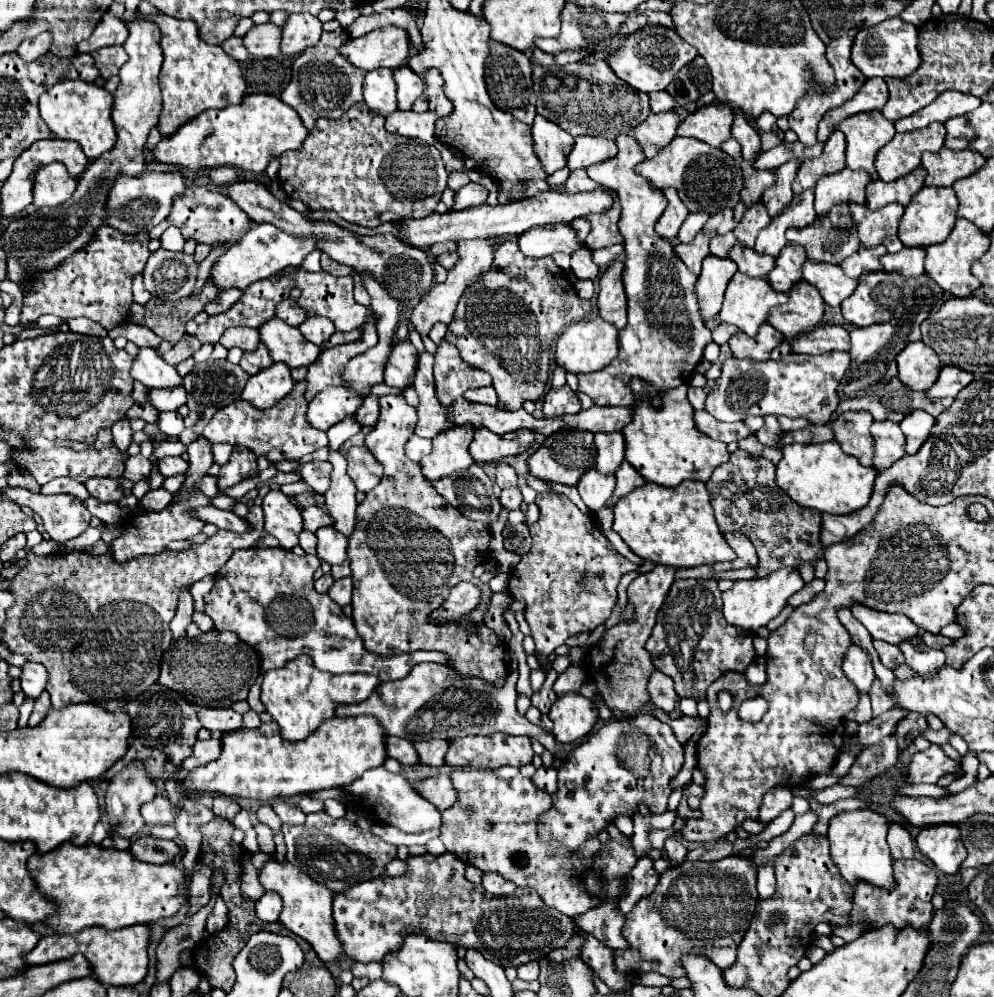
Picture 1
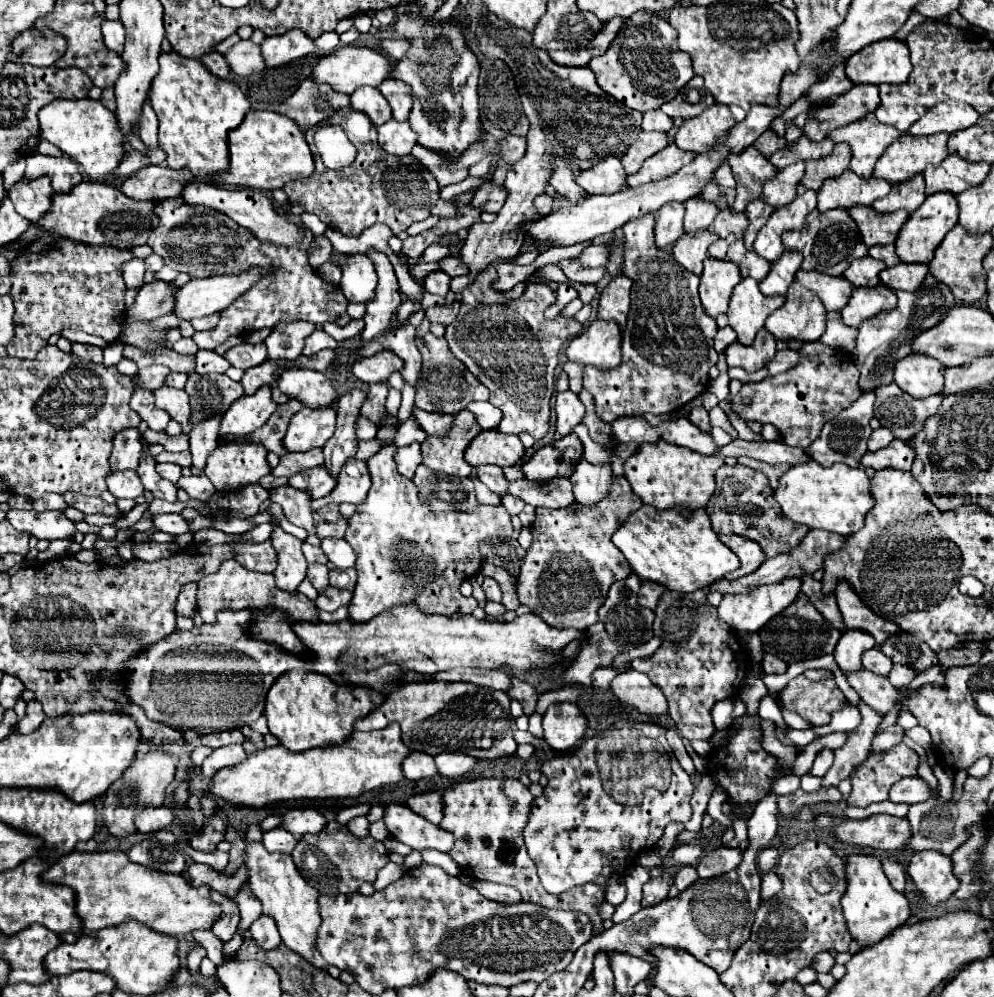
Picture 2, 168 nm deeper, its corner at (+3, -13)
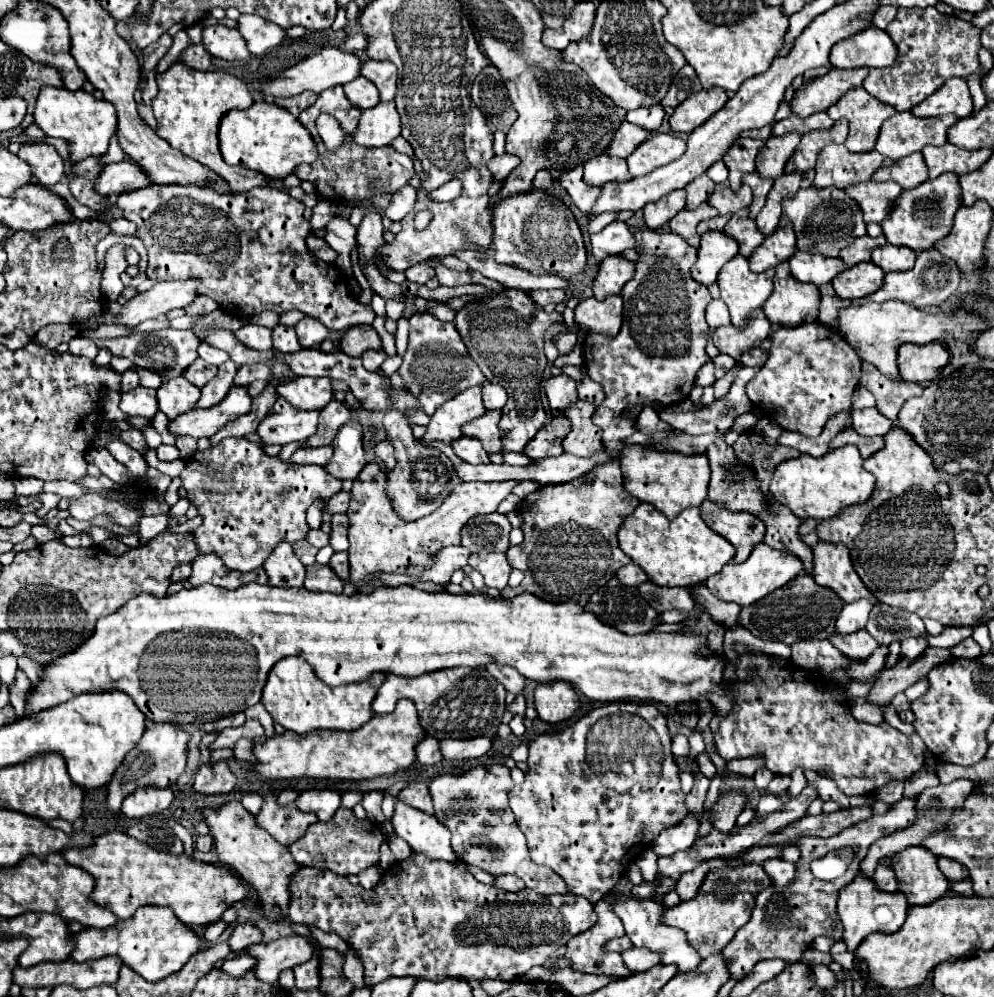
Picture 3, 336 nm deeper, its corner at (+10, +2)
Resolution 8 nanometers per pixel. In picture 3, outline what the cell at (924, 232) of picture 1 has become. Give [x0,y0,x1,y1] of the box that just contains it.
[881,172,961,254]

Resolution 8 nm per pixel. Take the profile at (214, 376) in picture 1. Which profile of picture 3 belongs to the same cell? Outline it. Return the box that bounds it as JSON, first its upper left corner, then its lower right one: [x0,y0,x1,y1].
[183,358,217,388]

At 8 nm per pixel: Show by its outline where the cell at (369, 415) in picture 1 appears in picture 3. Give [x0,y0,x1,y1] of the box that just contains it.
[361,350,387,372]

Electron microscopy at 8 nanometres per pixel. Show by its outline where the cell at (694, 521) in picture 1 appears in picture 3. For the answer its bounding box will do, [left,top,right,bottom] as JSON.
[619,502,735,588]

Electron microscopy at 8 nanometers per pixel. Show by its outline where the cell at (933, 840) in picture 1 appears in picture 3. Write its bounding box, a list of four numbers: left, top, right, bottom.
[891,846,949,906]

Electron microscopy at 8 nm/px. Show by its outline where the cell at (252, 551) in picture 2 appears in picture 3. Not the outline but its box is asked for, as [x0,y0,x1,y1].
[181,438,343,572]

